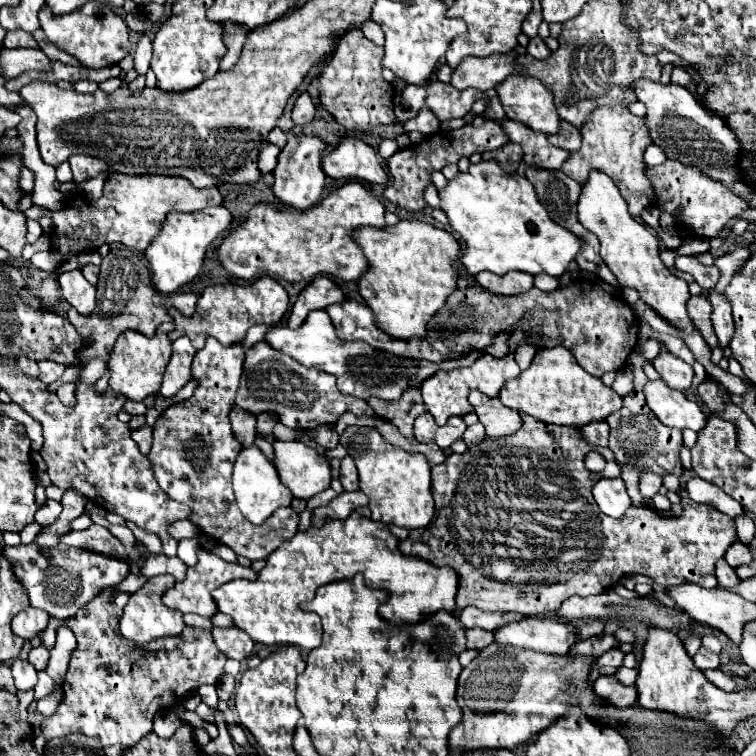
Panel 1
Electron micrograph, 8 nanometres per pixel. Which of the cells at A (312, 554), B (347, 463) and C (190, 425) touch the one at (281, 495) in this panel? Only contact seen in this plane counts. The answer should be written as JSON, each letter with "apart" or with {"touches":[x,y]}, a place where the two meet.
{"A":"apart","B":"apart","C":{"touches":[236,502]}}

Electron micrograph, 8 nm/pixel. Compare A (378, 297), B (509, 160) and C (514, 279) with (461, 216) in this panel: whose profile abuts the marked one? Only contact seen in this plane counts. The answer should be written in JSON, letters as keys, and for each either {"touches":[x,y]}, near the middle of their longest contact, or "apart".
{"A":{"touches":[461,249]},"B":{"touches":[500,165]},"C":{"touches":[506,274]}}

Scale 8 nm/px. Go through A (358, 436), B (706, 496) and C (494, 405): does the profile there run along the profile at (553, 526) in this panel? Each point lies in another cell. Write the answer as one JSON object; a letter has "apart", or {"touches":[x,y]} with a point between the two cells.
{"A":{"touches":[434,503]},"B":{"touches":[707,504]},"C":{"touches":[510,434]}}

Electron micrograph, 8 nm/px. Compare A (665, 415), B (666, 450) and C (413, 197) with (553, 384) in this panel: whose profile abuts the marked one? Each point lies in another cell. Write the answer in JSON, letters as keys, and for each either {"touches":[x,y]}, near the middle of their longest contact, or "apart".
{"A":"apart","B":{"touches":[616,410]},"C":"apart"}

